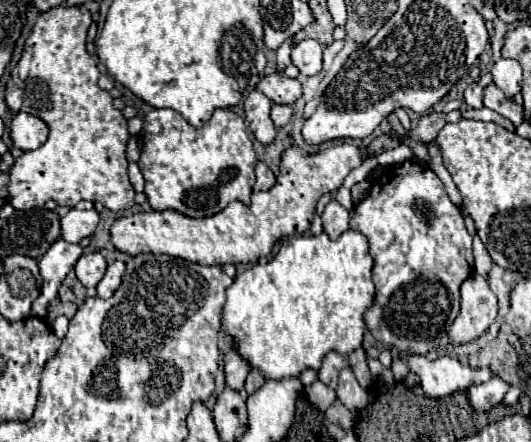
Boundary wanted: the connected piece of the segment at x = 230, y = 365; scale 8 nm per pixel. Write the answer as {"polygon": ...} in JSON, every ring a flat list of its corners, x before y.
{"polygon":[[231,347,225,355,225,379,233,391,241,391,245,385,245,377,249,373,249,365,241,359,235,347]]}

